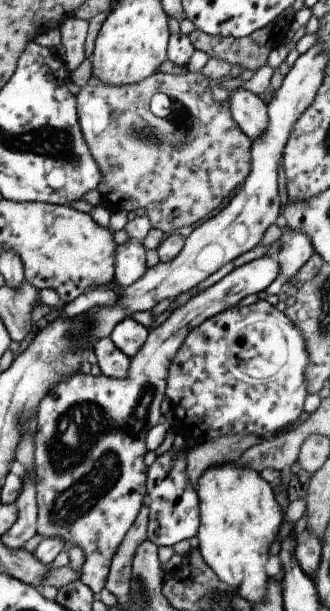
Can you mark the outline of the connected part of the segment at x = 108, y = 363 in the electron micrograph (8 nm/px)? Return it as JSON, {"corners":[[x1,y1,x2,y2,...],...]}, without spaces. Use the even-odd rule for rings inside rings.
{"corners":[[108,337,98,339,91,350,96,356,97,365,102,375,112,380,126,377,129,357,119,349,116,349]]}

